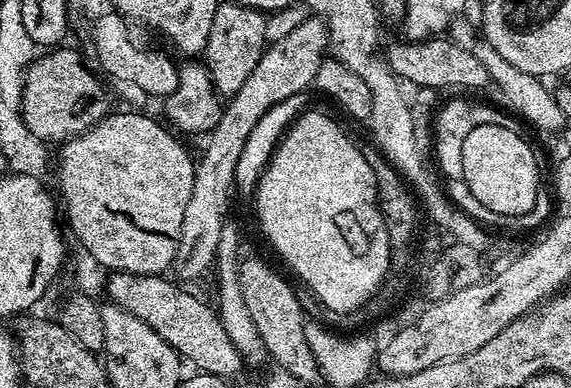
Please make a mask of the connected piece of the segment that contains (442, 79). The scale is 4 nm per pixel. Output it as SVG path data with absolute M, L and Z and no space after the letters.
M436 35L423 41L393 43L385 49L385 58L390 69L404 82L411 82L418 88L442 91L447 87L477 89L488 86L489 75L485 66L469 51L461 49L450 38Z

